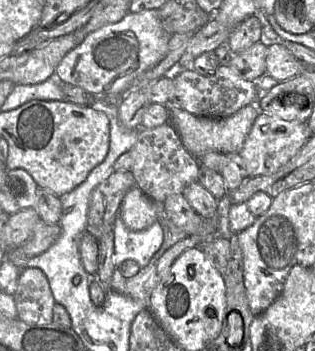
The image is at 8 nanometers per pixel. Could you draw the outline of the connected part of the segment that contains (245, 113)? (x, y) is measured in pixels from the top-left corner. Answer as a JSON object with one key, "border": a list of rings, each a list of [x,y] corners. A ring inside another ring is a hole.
{"border":[[[171,103],[166,106],[169,110],[169,122],[176,129],[184,147],[196,158],[200,158],[209,152],[239,153],[259,115],[256,104],[245,106],[225,118],[198,117]]]}

